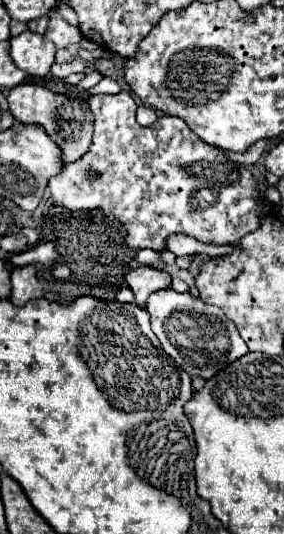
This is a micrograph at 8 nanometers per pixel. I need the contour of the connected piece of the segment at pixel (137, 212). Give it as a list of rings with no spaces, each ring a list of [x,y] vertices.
[[[124,90],[116,96],[90,96],[88,104],[94,114],[94,138],[82,158],[66,164],[62,172],[48,182],[48,190],[56,206],[64,206],[68,210],[98,208],[104,214],[114,214],[126,226],[126,244],[134,250],[166,250],[164,240],[176,232],[184,232],[204,244],[230,246],[258,228],[256,194],[260,194],[260,186],[254,176],[242,164],[230,162],[218,148],[202,142],[180,118],[160,116],[152,126],[144,128],[136,122],[138,106],[134,98]]]

